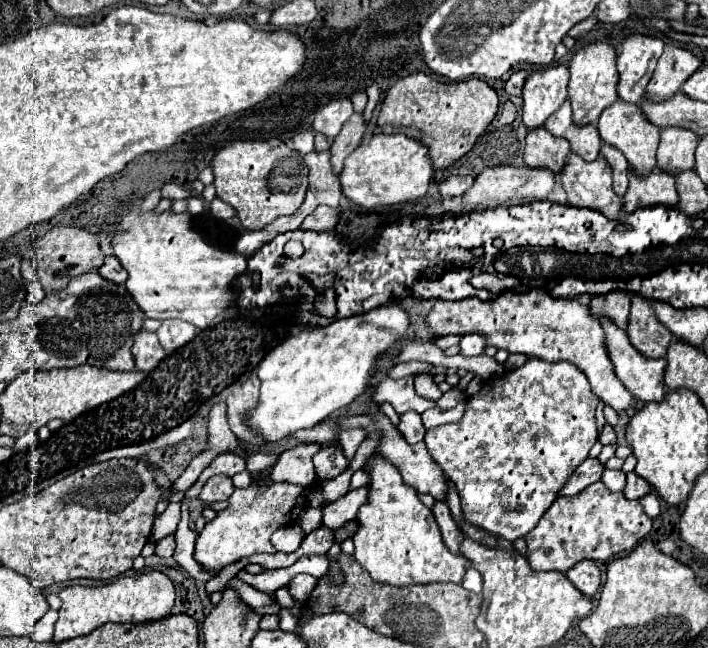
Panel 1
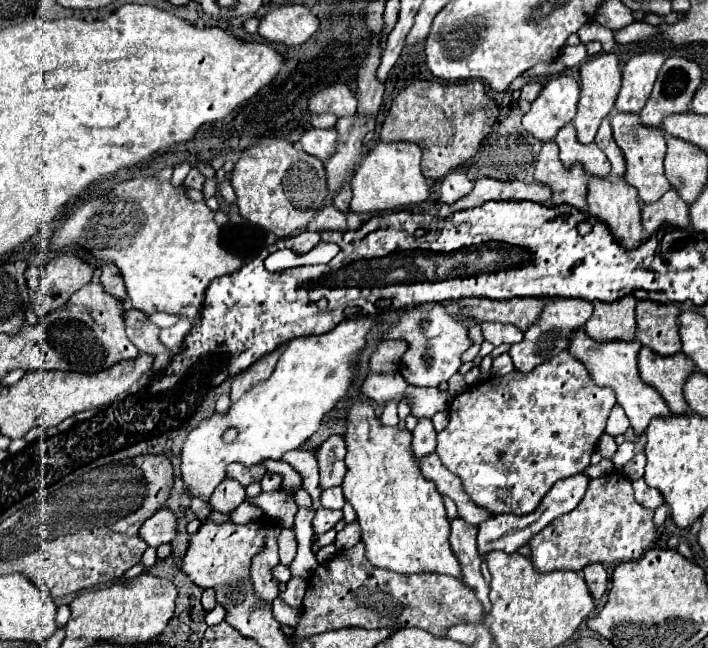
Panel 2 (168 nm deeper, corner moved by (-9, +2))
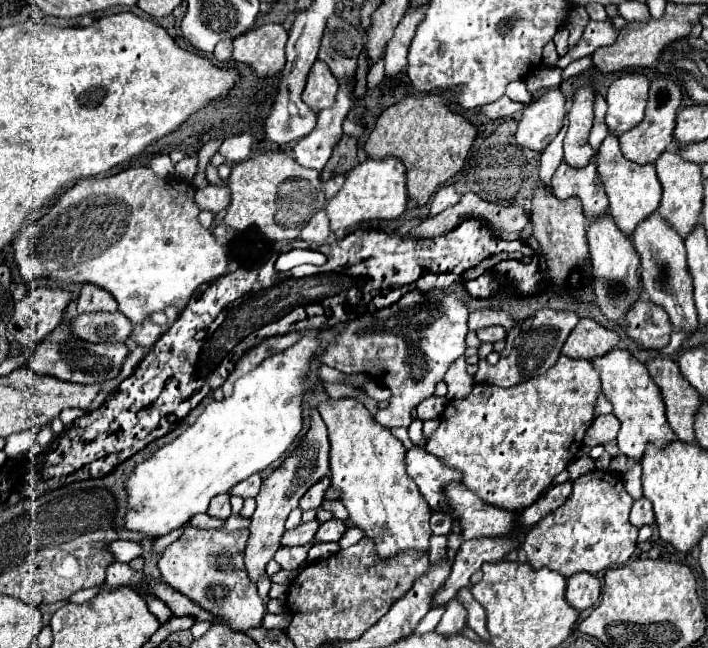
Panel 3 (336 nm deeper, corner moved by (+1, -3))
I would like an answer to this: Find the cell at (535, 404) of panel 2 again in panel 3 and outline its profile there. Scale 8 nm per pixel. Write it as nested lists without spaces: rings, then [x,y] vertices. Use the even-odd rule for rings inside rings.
[[[560,355],[556,365],[546,373],[514,387],[498,387],[486,383],[474,383],[470,395],[460,401],[450,401],[440,417],[440,427],[426,443],[426,451],[436,455],[448,465],[454,465],[464,473],[464,485],[474,491],[486,503],[494,503],[502,509],[524,511],[540,493],[546,491],[552,479],[568,467],[574,455],[582,447],[586,429],[594,421],[594,401],[600,393],[600,373],[586,359],[570,359]]]

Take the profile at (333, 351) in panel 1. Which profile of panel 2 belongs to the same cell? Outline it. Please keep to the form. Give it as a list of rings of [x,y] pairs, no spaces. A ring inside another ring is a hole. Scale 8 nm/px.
[[[358,316],[342,320],[328,334],[288,342],[268,380],[246,392],[244,400],[240,398],[232,404],[228,414],[214,412],[208,420],[200,422],[188,434],[182,448],[182,480],[190,496],[210,498],[214,488],[226,478],[226,466],[230,462],[252,466],[266,458],[280,460],[284,452],[296,450],[306,442],[320,428],[324,416],[334,410],[354,384],[358,358],[366,348],[366,336],[376,326],[376,318]],[[230,426],[238,430],[238,438],[232,444],[222,440],[222,432]]]

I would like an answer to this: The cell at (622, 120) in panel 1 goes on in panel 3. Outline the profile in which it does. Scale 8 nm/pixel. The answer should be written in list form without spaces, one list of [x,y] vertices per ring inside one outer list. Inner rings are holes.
[[[610,135],[604,139],[598,153],[594,155],[594,163],[596,163],[596,171],[602,179],[602,185],[606,189],[606,195],[610,197],[610,209],[608,209],[610,217],[614,219],[616,227],[626,237],[632,237],[638,223],[642,223],[646,217],[650,217],[660,205],[662,185],[654,173],[654,165],[636,165],[636,163],[624,159],[624,155],[620,153],[620,147],[618,147],[618,139],[610,137]]]

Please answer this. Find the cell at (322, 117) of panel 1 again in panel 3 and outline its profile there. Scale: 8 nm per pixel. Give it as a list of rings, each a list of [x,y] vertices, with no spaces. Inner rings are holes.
[[[316,61],[310,69],[306,89],[302,93],[302,99],[306,101],[306,105],[314,107],[314,109],[326,109],[326,107],[334,105],[336,91],[338,91],[336,77],[330,73],[326,63]]]

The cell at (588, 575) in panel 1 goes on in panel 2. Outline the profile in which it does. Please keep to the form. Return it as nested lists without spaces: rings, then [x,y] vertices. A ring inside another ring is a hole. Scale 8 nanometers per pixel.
[[[588,564],[588,568],[584,568],[582,574],[584,574],[584,580],[586,580],[588,590],[594,596],[594,600],[600,600],[608,588],[608,574],[606,574],[604,566],[602,564]]]

